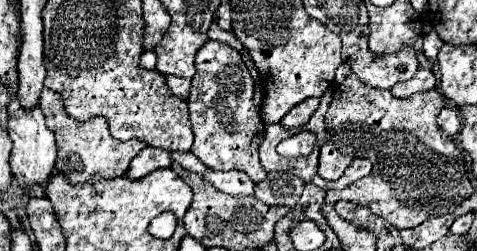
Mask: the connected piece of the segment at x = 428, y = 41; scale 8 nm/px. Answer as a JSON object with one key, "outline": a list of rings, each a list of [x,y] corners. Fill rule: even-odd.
{"outline":[[[429,27],[427,35],[425,35],[425,39],[423,39],[423,53],[425,53],[427,57],[431,57],[431,61],[435,63],[437,53],[439,53],[439,49],[441,49],[441,47],[443,47],[443,41],[439,39],[437,31],[435,31],[433,27]]]}

